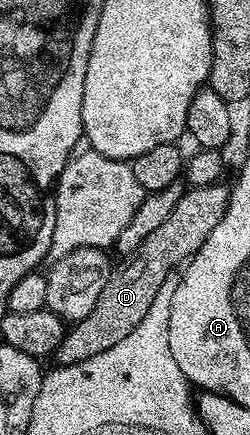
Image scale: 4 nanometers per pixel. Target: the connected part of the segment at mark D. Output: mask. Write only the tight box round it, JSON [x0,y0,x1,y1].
[56,183,230,365]

